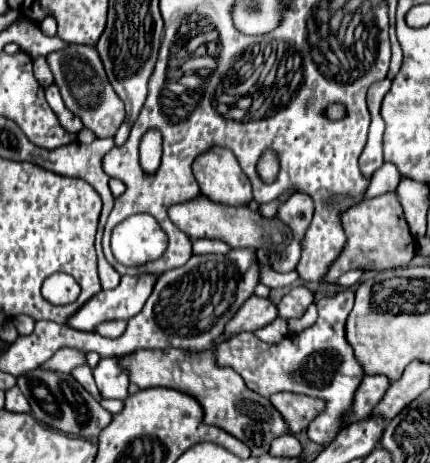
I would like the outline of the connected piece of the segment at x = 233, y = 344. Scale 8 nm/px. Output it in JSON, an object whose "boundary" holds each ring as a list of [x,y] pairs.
{"boundary":[[[340,291],[332,297],[322,297],[320,301],[316,301],[318,321],[310,329],[298,335],[288,335],[274,345],[264,343],[254,333],[240,333],[218,347],[218,365],[228,365],[238,371],[248,389],[256,391],[264,399],[270,399],[270,395],[280,391],[322,399],[326,407],[308,425],[308,437],[314,443],[326,447],[340,431],[340,419],[350,409],[354,393],[364,377],[364,371],[344,337],[346,317],[352,311],[352,305],[352,291]]]}

